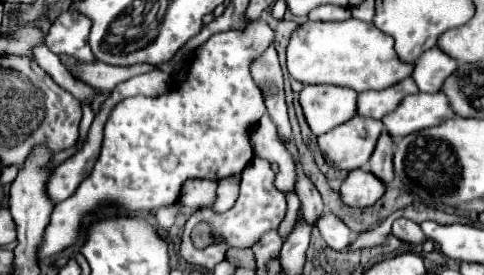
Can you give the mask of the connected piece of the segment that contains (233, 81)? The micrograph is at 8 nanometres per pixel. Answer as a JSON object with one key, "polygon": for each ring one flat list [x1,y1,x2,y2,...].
{"polygon":[[255,19,247,25,243,33,225,31,213,35,193,53,193,63,189,73,181,83,175,83,169,93,159,97,131,97,121,101,105,125,105,139,101,155,91,171,91,175,77,187,77,191,61,201,47,225,45,241,39,249,39,259,51,259,65,247,73,245,81,229,83,215,93,211,99,203,125,205,131,211,153,211,161,205,175,203,179,199,181,187,189,179,209,179,219,181,229,175,237,175,253,159,253,147,249,143,251,127,265,115,264,97,259,87,253,83,249,73,249,63,261,55,273,43,271,27]]}

